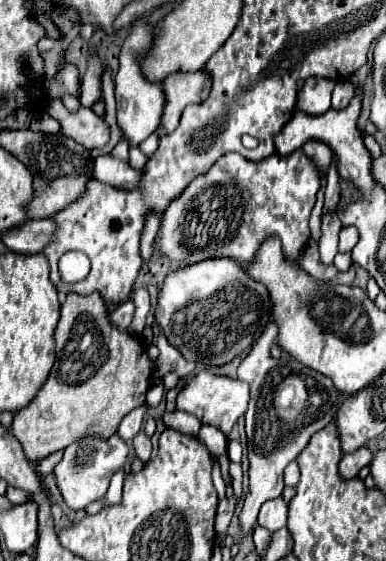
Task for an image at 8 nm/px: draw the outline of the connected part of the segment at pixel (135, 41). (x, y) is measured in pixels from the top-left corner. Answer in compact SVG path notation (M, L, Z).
M138 19L132 25L130 35L122 45L122 53L120 53L120 71L116 75L116 115L118 115L118 127L130 145L140 145L146 137L150 137L158 129L164 109L162 83L150 83L140 73L140 61L150 51L152 37L154 37L152 27L148 27L144 21Z

